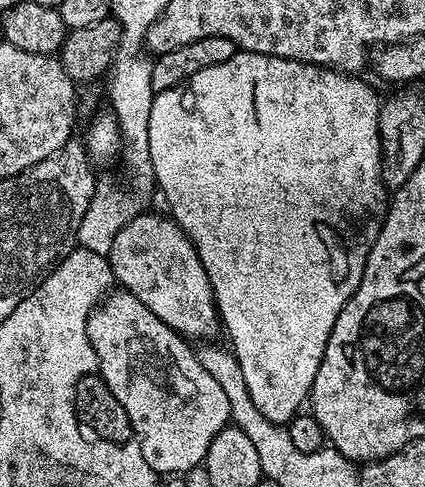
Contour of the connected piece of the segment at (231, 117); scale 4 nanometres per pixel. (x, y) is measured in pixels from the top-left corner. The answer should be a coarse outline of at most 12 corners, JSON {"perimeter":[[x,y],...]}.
{"perimeter":[[236,51],[149,159],[286,426],[387,216],[381,97]]}

